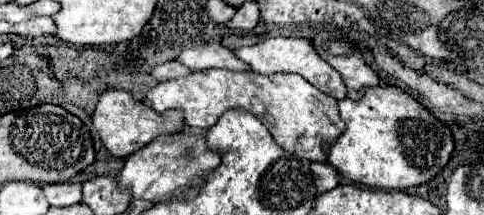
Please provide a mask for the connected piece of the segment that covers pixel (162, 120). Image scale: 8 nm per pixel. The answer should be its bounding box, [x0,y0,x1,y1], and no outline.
[93,90,185,158]

